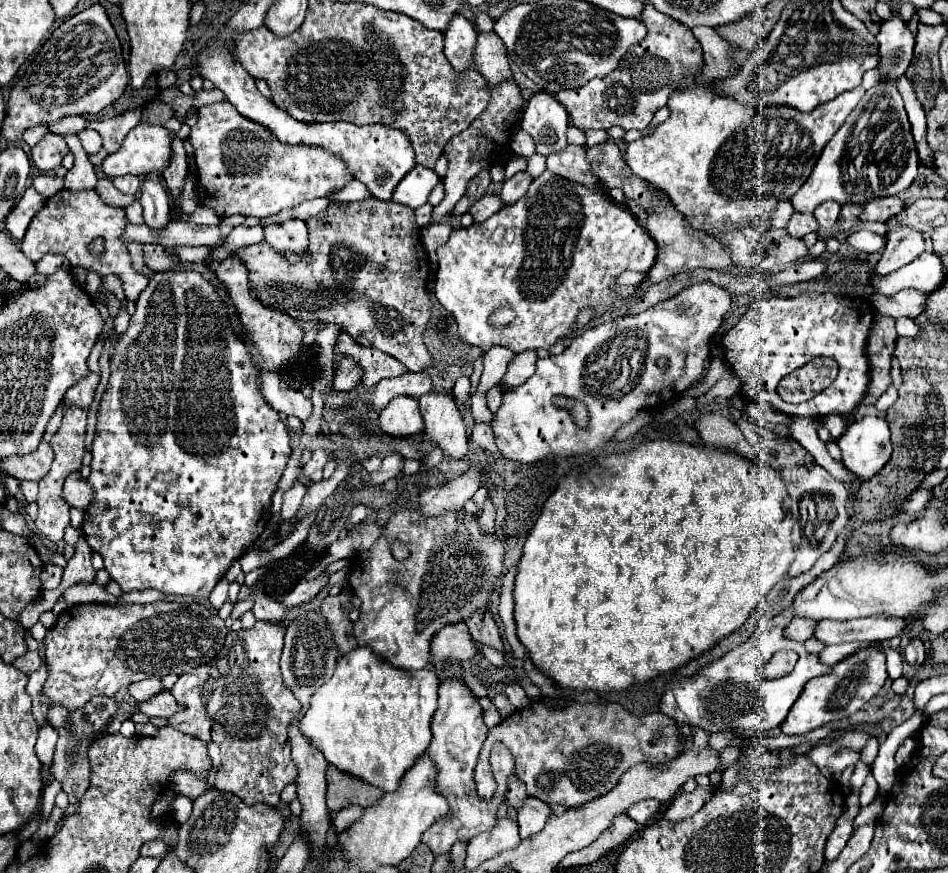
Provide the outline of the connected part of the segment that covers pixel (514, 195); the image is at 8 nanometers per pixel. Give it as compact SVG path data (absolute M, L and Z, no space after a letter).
M519 172L519 174L515 174L513 178L505 180L505 182L503 182L503 188L501 188L501 194L499 194L501 202L503 202L503 204L513 204L513 202L517 202L517 200L527 192L529 184L531 184L531 176L529 176L527 172Z

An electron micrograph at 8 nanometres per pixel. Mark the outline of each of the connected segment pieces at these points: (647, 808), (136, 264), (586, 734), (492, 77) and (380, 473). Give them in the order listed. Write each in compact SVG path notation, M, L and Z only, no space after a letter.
M641 800L641 802L633 804L633 808L629 808L627 814L629 814L637 824L647 826L647 824L653 820L653 816L659 812L659 808L661 808L661 802L659 802L659 800Z
M131 242L131 244L129 244L129 254L131 254L133 268L137 268L137 272L141 272L141 274L145 274L145 276L151 276L151 272L143 266L143 244Z
M533 700L527 708L515 712L495 728L489 728L473 774L477 796L483 800L491 799L496 789L489 761L495 742L505 744L515 756L519 778L527 786L529 796L563 808L575 808L611 792L621 774L639 762L671 762L685 746L675 720L669 720L661 712L633 716L615 702L573 702L571 706L557 710L545 706L541 700Z
M495 32L479 36L477 50L475 50L475 60L479 64L479 72L491 84L497 84L499 80L505 80L505 78L511 76L509 62L505 58L505 44Z
M391 454L391 456L383 458L381 468L379 468L377 472L371 472L365 482L367 482L367 486L381 486L381 484L385 484L389 478L401 474L401 468L403 468L403 456Z

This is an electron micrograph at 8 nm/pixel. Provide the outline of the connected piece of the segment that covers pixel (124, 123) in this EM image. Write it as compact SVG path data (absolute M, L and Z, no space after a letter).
M137 108L137 110L131 110L131 112L125 112L123 116L115 116L115 118L109 118L109 120L92 120L89 121L88 126L90 129L97 130L103 138L103 146L109 150L109 152L115 152L123 138L127 136L127 132L139 124L141 120L141 110L143 108Z

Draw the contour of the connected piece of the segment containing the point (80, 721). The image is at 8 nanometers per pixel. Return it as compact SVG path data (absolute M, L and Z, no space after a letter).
M91 698L83 708L69 710L65 726L57 730L59 740L57 740L57 748L51 762L51 772L53 772L53 778L61 782L71 804L79 802L91 784L91 766L89 766L87 750L93 744L93 740L101 734L101 730L107 726L109 718L117 714L117 708L119 706L113 698Z

